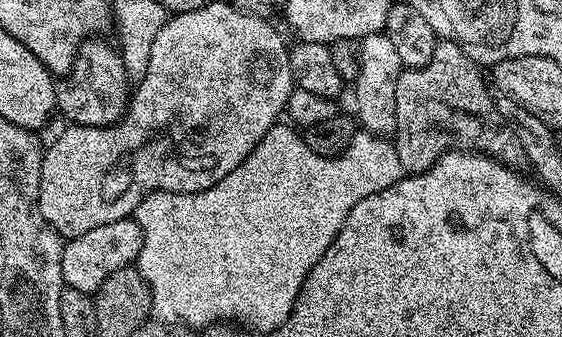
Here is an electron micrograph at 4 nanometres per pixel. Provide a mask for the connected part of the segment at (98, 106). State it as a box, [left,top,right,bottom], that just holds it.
[56,47,130,128]

